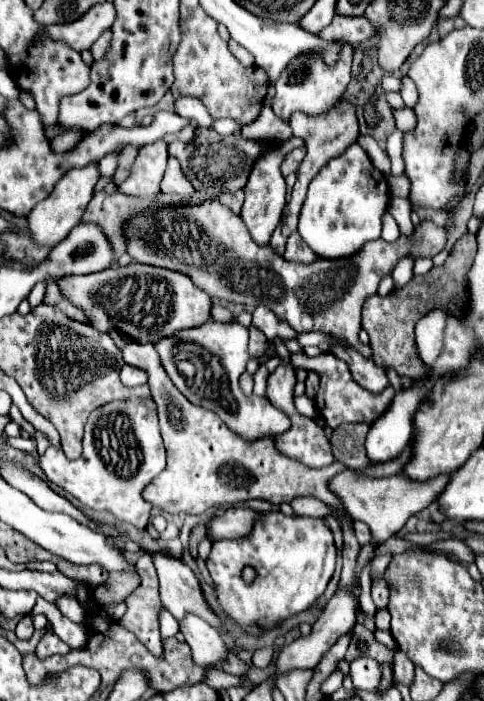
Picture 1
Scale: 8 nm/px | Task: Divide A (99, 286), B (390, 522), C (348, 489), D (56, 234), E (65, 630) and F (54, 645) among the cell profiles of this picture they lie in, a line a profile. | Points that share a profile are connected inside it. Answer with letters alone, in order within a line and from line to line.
A
B C
D
E
F

